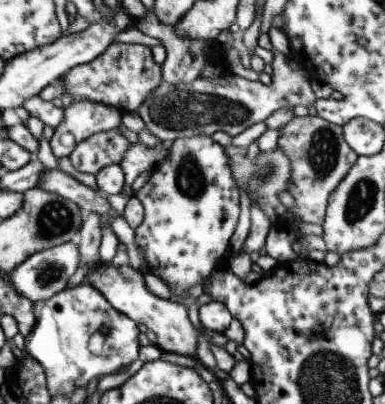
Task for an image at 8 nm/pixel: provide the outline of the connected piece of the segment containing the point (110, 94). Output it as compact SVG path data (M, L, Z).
M112 42L98 57L88 63L70 67L60 78L64 82L64 92L70 94L72 101L88 99L104 105L114 106L121 113L136 111L142 100L161 81L160 64L156 64L150 55L150 48L140 43Z

